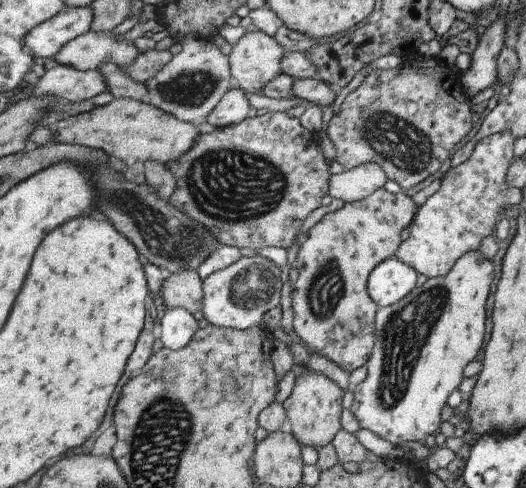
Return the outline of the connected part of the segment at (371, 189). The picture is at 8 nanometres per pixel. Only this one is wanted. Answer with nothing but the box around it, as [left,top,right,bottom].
[328,163,387,202]

